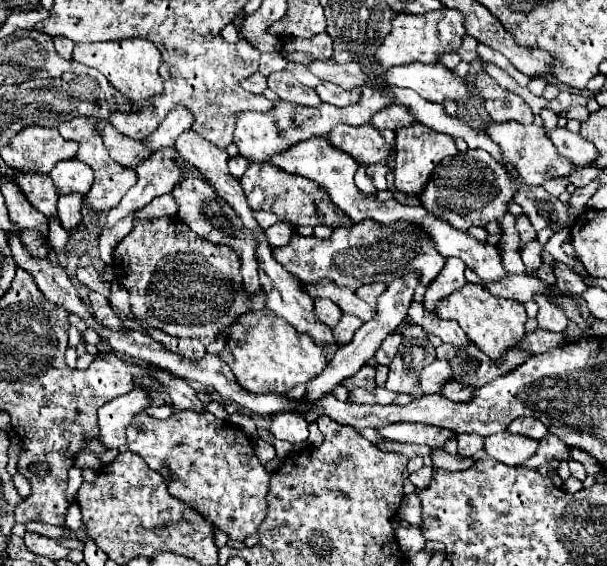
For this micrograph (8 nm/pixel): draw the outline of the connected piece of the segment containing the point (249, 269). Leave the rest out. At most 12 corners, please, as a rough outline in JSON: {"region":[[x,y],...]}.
{"region":[[201,177],[175,189],[177,217],[231,247],[245,289],[259,291],[255,233]]}

